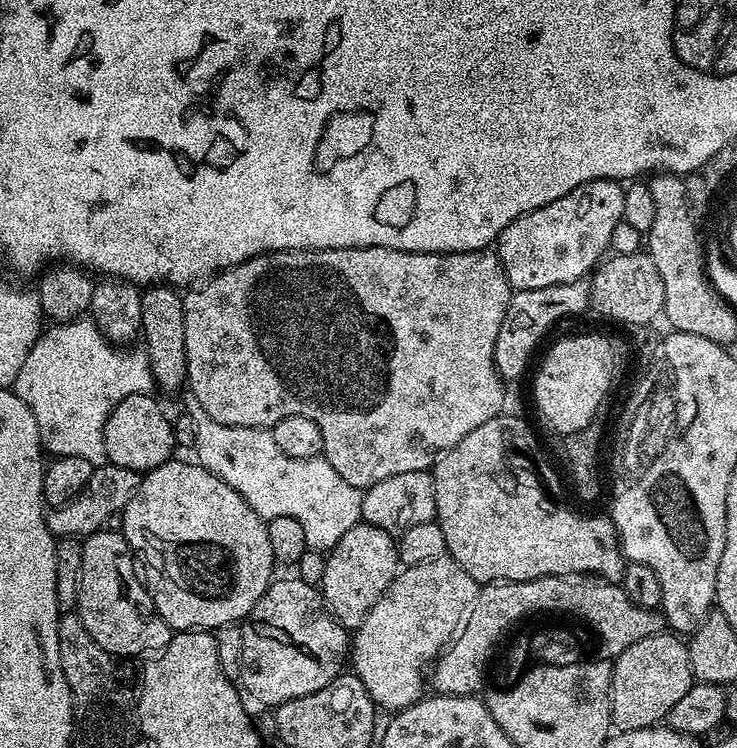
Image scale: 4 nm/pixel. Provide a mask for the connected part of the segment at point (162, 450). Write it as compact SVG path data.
M146 392L130 394L130 398L122 398L122 402L114 406L104 427L104 452L108 455L108 463L147 474L173 459L177 451L174 424L154 397Z

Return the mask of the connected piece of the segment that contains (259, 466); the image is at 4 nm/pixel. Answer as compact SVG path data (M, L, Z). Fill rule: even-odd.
M199 410L191 413L192 420L196 424L196 446L194 449L195 459L210 474L214 474L218 478L222 478L222 482L226 482L226 486L230 486L234 490L238 490L238 494L242 494L242 498L250 506L250 510L254 510L265 521L270 521L275 516L289 516L298 522L302 522L302 534L306 534L306 542L309 549L316 549L320 553L327 553L338 542L338 538L342 538L342 534L346 534L346 530L350 530L355 524L361 523L360 511L362 510L363 491L354 486L350 486L350 482L346 482L346 478L340 477L338 470L334 470L334 466L330 466L330 462L320 456L314 458L290 458L290 454L282 454L282 450L278 450L278 445L274 442L271 431L267 428L239 428L238 426L222 426L222 422L214 422L214 418L210 418L204 412Z

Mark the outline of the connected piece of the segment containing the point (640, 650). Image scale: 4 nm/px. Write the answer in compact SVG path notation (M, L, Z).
M657 634L626 646L612 660L610 710L616 732L655 728L667 717L668 711L686 695L694 683L688 645L679 635Z

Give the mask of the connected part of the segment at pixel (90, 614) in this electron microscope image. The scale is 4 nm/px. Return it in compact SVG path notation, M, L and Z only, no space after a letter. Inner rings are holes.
M101 530L92 533L83 541L82 550L82 578L80 579L80 593L76 599L75 611L80 617L82 626L90 630L90 638L102 646L108 655L113 658L119 656L140 656L143 652L147 654L159 653L173 638L173 629L168 623L156 613L156 606L152 603L151 595L146 587L145 581L136 577L132 571L130 560L134 553L128 547L123 535L119 532L108 532Z

